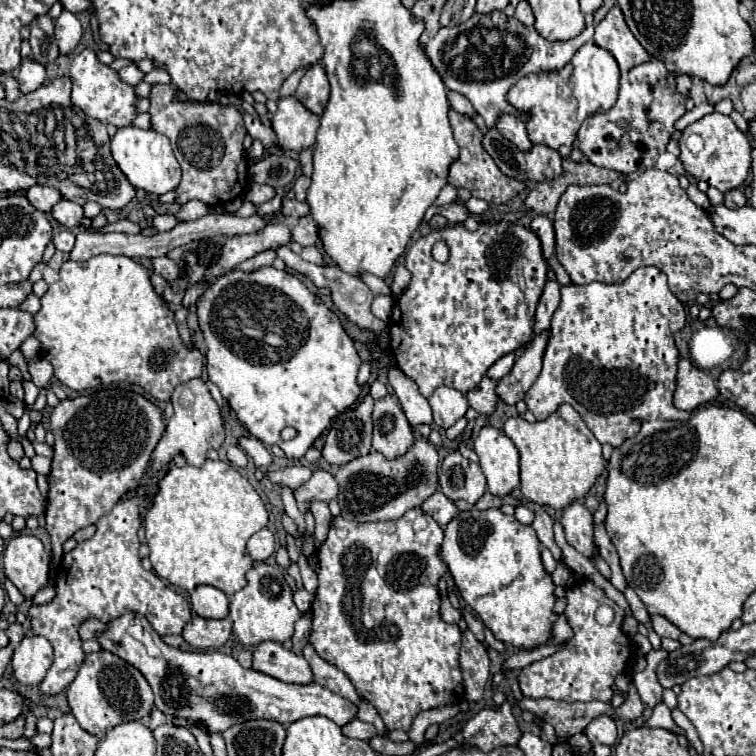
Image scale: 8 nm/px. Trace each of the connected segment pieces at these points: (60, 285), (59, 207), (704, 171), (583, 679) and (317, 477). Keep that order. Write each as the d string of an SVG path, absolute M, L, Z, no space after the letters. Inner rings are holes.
M99 254L85 262L67 260L59 270L59 280L41 296L41 310L33 316L33 336L41 342L39 354L51 362L55 378L77 392L99 384L129 382L141 386L157 400L169 400L175 386L201 376L203 356L197 348L187 350L175 326L175 314L165 300L155 294L149 272L127 256Z
M59 200L53 210L51 210L51 216L65 228L69 230L77 230L79 228L79 222L83 218L83 208L71 200Z
M713 112L709 116L703 116L695 124L687 126L679 140L679 146L681 146L679 158L685 166L687 176L693 176L695 180L705 180L709 182L709 186L715 186L721 192L739 188L749 176L751 142L747 134L743 134L735 126L735 122L725 114Z
M583 578L577 586L567 590L565 614L575 630L575 636L557 654L533 662L521 670L519 686L525 698L533 698L533 700L553 698L565 702L589 702L589 700L611 702L613 698L611 686L615 682L615 676L627 670L629 660L633 656L633 646L629 644L629 638L621 630L625 610L619 608L613 600L609 600L605 592L597 588L591 580ZM601 604L607 604L615 610L615 620L609 626L601 626L595 620L595 610Z
M317 470L309 482L305 482L299 490L293 492L295 500L299 504L299 510L305 512L309 510L309 504L313 500L321 500L321 502L329 502L333 498L337 498L339 494L339 484L335 480L335 476L327 470Z

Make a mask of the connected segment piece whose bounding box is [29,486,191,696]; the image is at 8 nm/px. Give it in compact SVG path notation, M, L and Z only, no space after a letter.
M137 486L135 494L119 500L115 508L99 518L97 532L93 538L79 542L71 552L63 554L61 570L55 576L55 598L49 604L31 604L31 628L35 634L45 636L53 646L53 664L47 676L39 684L43 696L55 696L63 692L77 676L83 664L85 652L81 650L83 640L79 638L79 626L89 618L111 622L127 612L141 614L149 620L157 634L181 634L183 626L191 620L191 608L185 596L177 594L163 578L155 572L147 572L139 558L137 530L143 524L141 512L145 510L147 488Z

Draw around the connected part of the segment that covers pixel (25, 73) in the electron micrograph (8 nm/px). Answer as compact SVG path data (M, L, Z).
M25 60L21 66L19 66L19 86L21 86L21 92L23 94L29 94L33 90L37 90L47 78L47 70L43 64L35 62L35 60Z

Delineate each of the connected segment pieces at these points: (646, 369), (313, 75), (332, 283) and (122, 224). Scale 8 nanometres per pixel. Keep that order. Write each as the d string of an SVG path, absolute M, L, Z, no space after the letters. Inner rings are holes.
M639 268L623 284L591 282L591 284L585 284L585 286L579 286L579 284L561 286L561 304L551 318L551 334L549 334L545 354L543 354L543 370L541 370L539 378L535 380L535 384L529 388L529 392L525 394L523 400L525 400L527 408L533 412L533 416L537 420L545 420L551 412L555 412L565 402L571 404L581 414L583 422L589 426L589 430L595 434L595 438L601 444L611 444L611 446L621 446L627 438L635 436L635 420L687 420L689 412L677 410L673 406L673 390L675 390L675 376L677 376L677 362L679 362L679 356L677 356L679 352L677 352L675 342L673 342L673 332L681 330L683 326L685 326L685 308L673 296L673 292L669 290L667 276L657 268Z
M313 64L307 70L307 74L299 82L295 98L301 100L301 104L305 104L305 108L309 108L313 114L323 114L329 102L329 82L325 76L325 68L321 64Z
M279 246L279 248L277 248L277 256L287 264L287 268L305 274L317 288L329 288L329 290L331 290L331 298L333 298L335 306L339 308L339 312L343 312L355 326L359 326L361 330L371 330L371 332L377 334L377 336L379 336L381 332L385 332L385 330L381 330L381 320L379 320L377 316L373 316L373 312L371 312L373 294L371 294L371 290L369 290L359 278L341 272L341 268L337 268L335 264L331 264L331 266L317 266L317 264L305 262L305 260L301 260L299 254L291 252L289 246Z
M119 220L115 224L107 224L105 228L101 228L99 232L125 232L125 234L139 234L143 232L143 228L131 220Z

